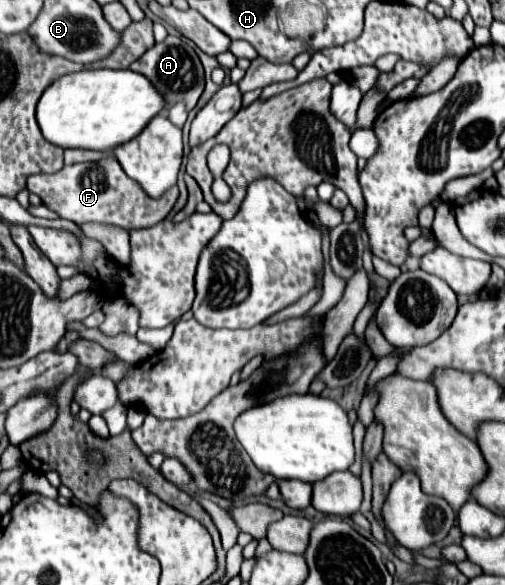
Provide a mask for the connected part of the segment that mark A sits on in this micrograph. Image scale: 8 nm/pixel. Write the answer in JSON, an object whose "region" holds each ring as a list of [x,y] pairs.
{"region":[[[168,36],[164,42],[154,44],[148,52],[144,52],[142,58],[130,64],[130,70],[144,74],[154,84],[154,88],[164,96],[166,106],[184,102],[186,110],[192,110],[204,90],[204,70],[200,58],[196,56],[194,48],[188,46],[188,42],[178,36]]]}

